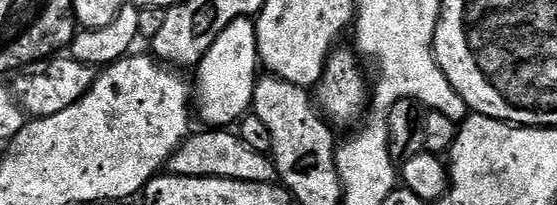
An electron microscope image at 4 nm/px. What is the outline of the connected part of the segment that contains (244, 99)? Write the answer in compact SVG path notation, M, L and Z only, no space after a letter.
M242 17L229 23L229 27L225 27L225 31L217 35L217 43L209 47L209 51L199 60L197 66L199 78L193 81L193 101L197 106L198 120L200 117L207 127L234 126L252 108L251 100L255 94L255 83L260 69L254 20Z

